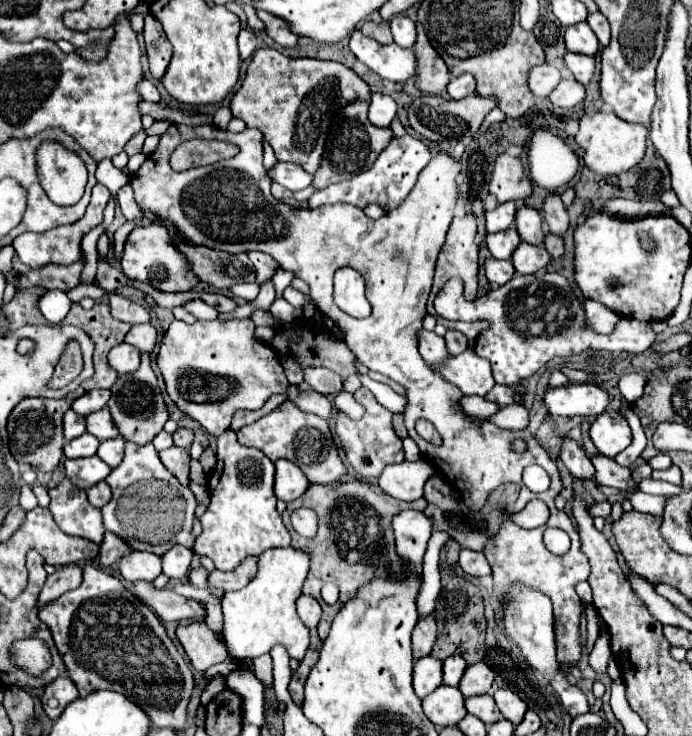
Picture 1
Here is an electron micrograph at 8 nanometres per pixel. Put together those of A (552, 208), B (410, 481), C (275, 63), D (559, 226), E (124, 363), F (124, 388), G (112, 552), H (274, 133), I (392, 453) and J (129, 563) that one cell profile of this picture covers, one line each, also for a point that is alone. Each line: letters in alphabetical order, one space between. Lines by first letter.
A D
B
C H
E
F
G
I
J

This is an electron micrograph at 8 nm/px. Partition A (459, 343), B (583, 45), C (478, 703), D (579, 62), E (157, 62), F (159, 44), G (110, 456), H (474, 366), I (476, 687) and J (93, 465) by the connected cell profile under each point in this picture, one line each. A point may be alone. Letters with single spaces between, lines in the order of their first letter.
A
B
C
D
E F
G
H
I
J

